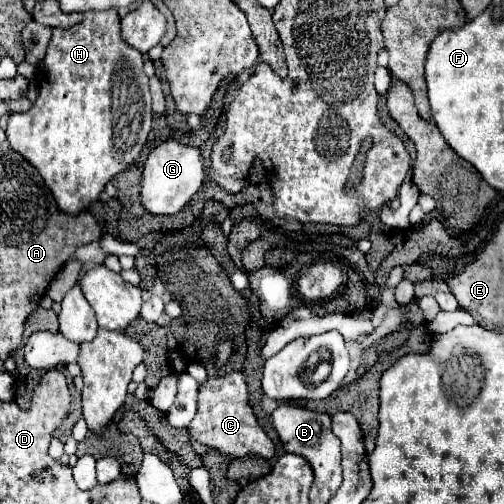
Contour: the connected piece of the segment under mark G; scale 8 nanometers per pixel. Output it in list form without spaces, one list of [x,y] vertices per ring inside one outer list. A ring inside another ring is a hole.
[[[167,140],[155,150],[151,150],[143,168],[143,188],[141,202],[151,214],[177,214],[197,190],[201,190],[205,180],[205,166],[199,148],[183,146],[175,140]]]

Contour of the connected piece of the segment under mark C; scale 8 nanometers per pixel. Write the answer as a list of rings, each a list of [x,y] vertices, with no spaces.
[[[227,372],[223,376],[207,376],[203,384],[199,384],[197,396],[197,414],[187,426],[187,432],[199,444],[205,444],[211,450],[217,450],[231,460],[243,458],[247,454],[257,454],[263,458],[273,458],[275,444],[267,436],[267,432],[259,426],[249,398],[247,398],[247,382],[243,372]]]

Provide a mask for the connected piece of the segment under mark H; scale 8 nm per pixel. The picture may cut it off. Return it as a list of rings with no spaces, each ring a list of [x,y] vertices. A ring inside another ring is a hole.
[[[105,10],[105,12],[87,12],[85,14],[85,20],[73,28],[55,28],[53,30],[53,38],[49,42],[49,48],[47,48],[47,54],[45,54],[45,60],[43,60],[43,78],[39,82],[39,98],[35,100],[35,104],[31,106],[29,112],[23,112],[23,114],[11,114],[9,118],[9,124],[7,124],[7,140],[9,140],[9,146],[11,150],[17,150],[21,152],[21,156],[33,164],[37,168],[37,172],[41,174],[41,178],[45,180],[45,184],[49,186],[51,194],[55,196],[55,202],[59,206],[59,210],[65,210],[67,214],[77,214],[85,208],[89,208],[91,202],[95,202],[99,198],[99,194],[103,192],[105,184],[117,176],[119,172],[127,170],[141,154],[145,142],[147,142],[147,136],[149,136],[149,130],[151,130],[151,120],[153,120],[153,112],[151,112],[151,94],[149,94],[149,78],[143,74],[143,56],[127,46],[123,40],[121,40],[121,30],[119,30],[119,14],[117,10]]]

